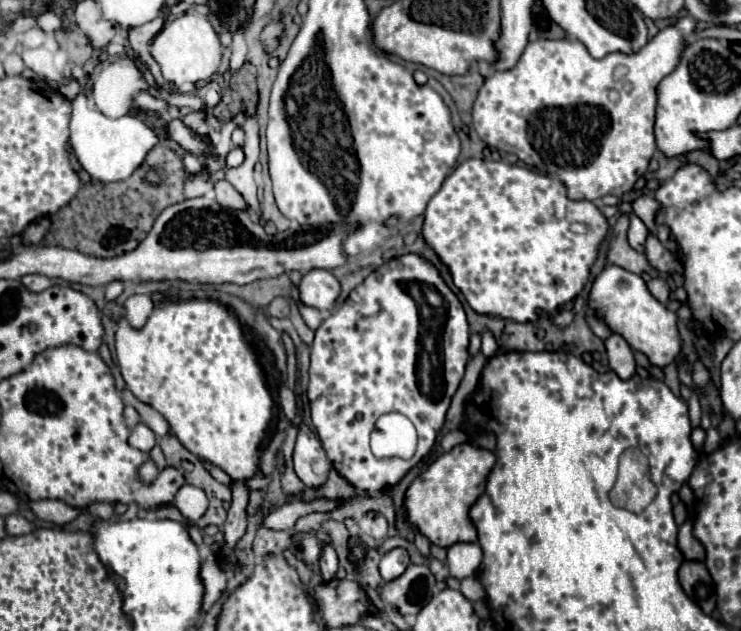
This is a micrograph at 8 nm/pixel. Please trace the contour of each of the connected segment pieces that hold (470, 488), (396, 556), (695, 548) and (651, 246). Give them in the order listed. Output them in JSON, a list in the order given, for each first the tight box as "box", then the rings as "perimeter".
[{"box":[405,442,497,548],"perimeter":[[[469,442],[441,454],[423,474],[415,478],[405,494],[409,522],[433,544],[443,548],[449,548],[457,542],[477,542],[477,530],[469,518],[469,508],[483,494],[495,460],[497,456],[493,452]]]},{"box":[379,548,409,582],"perimeter":[[[393,548],[389,550],[383,558],[381,558],[381,564],[379,564],[379,570],[381,570],[381,576],[385,582],[391,582],[395,578],[399,578],[409,566],[409,554],[405,548]]]},{"box":[679,520,705,562],"perimeter":[[[689,520],[679,526],[679,548],[681,548],[681,552],[683,552],[683,556],[685,556],[687,560],[705,562],[705,548],[703,548],[703,544],[699,544],[699,540],[695,540],[695,536],[691,534],[691,522],[689,522]]]},{"box":[645,232,683,274],"perimeter":[[[649,232],[647,236],[647,242],[645,242],[645,256],[649,260],[649,264],[661,272],[667,272],[667,274],[683,274],[683,266],[681,262],[677,260],[677,256],[657,240],[655,234]]]}]

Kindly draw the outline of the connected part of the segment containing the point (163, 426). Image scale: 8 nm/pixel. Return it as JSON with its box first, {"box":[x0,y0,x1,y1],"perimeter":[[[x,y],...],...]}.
{"box":[121,390,171,438],"perimeter":[[[123,390],[121,394],[123,394],[123,398],[125,398],[129,404],[133,404],[133,406],[137,408],[137,412],[143,416],[143,422],[145,422],[145,424],[155,432],[155,436],[163,438],[163,436],[171,434],[171,428],[169,428],[167,420],[165,420],[159,412],[155,412],[155,410],[153,410],[151,406],[147,406],[147,404],[135,400],[135,398],[129,394],[129,390]]]}

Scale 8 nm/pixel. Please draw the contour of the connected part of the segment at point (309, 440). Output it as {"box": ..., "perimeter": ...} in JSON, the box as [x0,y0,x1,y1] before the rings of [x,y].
{"box":[293,422,331,490],"perimeter":[[[299,422],[299,436],[293,452],[293,462],[297,476],[305,486],[315,490],[323,488],[329,478],[331,462],[317,436],[303,422]]]}

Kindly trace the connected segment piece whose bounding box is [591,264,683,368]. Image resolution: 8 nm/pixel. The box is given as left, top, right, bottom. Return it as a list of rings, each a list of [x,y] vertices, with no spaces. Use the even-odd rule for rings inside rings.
[[[613,264],[607,266],[593,282],[591,308],[615,334],[621,334],[633,350],[643,352],[653,366],[665,368],[681,354],[683,342],[677,330],[677,314],[649,294],[641,276]]]

